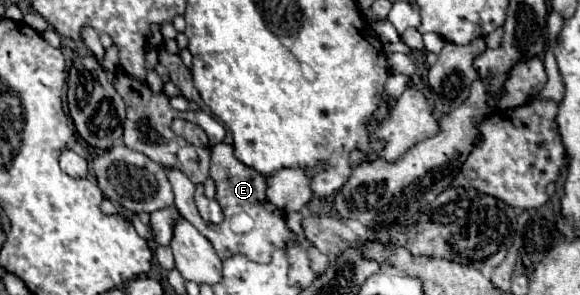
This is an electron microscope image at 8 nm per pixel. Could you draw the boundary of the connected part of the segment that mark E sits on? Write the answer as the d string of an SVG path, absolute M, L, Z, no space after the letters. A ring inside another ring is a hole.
M215 144L211 148L211 178L215 182L217 188L217 202L223 208L225 220L221 224L209 224L205 220L201 220L197 206L193 202L193 194L195 194L195 184L179 170L169 170L167 178L173 186L173 194L175 194L175 206L181 210L181 216L187 218L217 250L219 258L231 258L235 254L243 254L245 258L249 258L251 262L261 262L261 264L269 264L271 262L271 254L277 248L287 248L287 242L291 242L295 238L295 234L287 228L285 224L285 214L271 204L269 200L265 200L265 178L261 174L257 174L255 170L249 170L247 166L243 166L235 156L233 156L233 146L229 144ZM241 212L249 214L241 220Z

